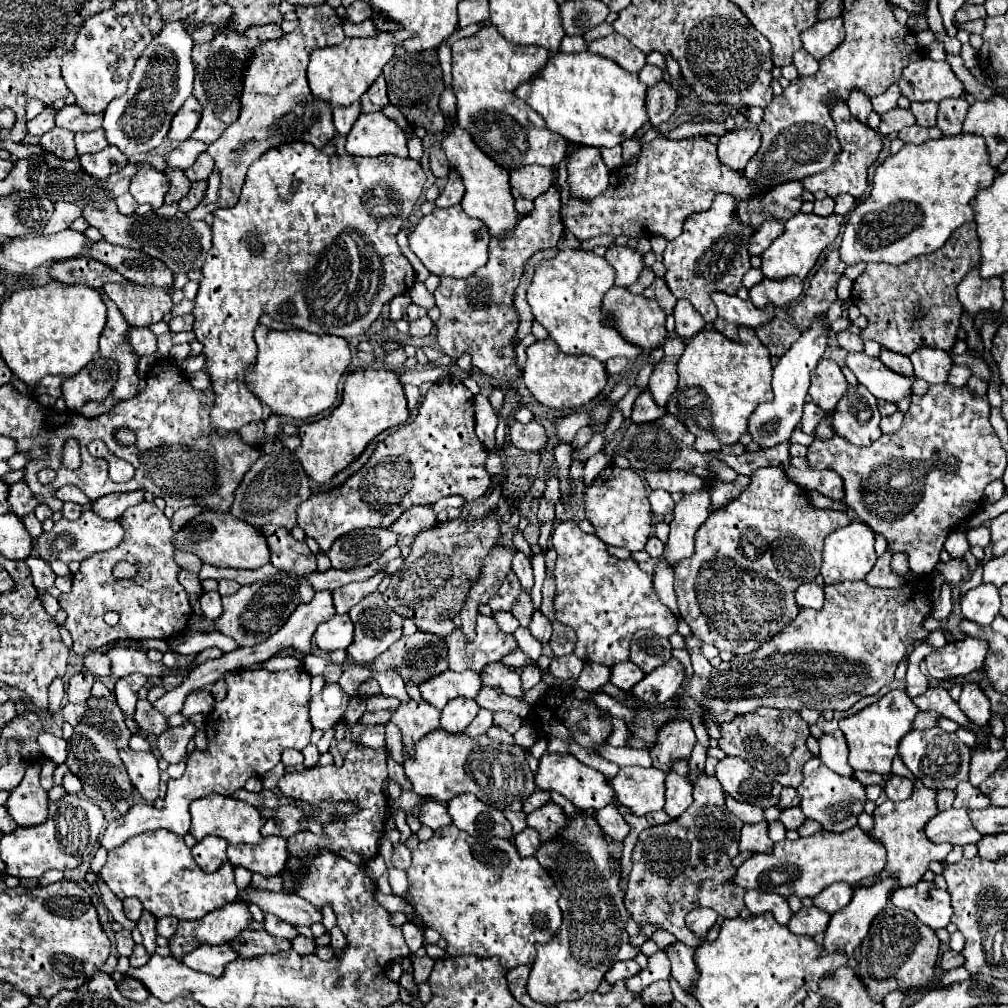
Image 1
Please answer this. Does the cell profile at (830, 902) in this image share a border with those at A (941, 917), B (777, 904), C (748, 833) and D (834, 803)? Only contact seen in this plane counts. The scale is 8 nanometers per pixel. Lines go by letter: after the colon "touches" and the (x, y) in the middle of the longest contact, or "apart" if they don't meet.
A: apart
B: apart
C: apart
D: apart

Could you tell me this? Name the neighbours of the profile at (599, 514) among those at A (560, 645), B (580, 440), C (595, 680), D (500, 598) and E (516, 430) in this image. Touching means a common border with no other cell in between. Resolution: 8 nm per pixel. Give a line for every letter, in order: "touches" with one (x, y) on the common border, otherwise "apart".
A: apart
B: apart
C: apart
D: apart
E: apart

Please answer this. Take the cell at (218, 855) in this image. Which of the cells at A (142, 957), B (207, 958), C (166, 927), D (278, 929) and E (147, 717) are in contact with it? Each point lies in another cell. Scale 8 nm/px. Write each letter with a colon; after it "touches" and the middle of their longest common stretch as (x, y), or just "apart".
A: apart
B: apart
C: apart
D: apart
E: apart

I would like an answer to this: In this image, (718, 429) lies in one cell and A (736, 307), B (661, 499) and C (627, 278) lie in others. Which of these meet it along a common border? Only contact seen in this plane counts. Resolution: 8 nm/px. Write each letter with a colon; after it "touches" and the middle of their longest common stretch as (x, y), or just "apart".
A: touches (737, 331)
B: apart
C: apart

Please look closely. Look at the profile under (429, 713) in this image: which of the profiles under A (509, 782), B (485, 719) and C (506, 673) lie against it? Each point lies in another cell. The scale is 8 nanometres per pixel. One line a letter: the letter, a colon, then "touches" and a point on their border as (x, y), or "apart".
A: touches (419, 740)
B: apart
C: apart

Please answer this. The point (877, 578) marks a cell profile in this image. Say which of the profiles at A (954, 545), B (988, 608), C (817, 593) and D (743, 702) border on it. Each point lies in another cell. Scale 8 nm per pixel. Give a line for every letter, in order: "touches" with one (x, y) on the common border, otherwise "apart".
A: apart
B: apart
C: apart
D: touches (882, 586)

